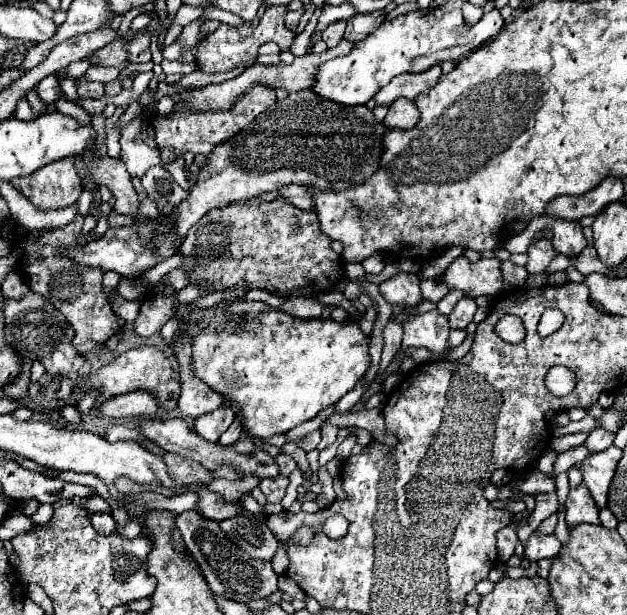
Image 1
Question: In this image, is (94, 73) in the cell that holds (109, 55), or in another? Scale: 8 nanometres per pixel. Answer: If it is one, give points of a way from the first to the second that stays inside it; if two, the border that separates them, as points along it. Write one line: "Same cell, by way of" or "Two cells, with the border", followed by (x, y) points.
Two cells, with the border (92, 66), (111, 68), (121, 66), (122, 64), (124, 64), (124, 62), (128, 62)

